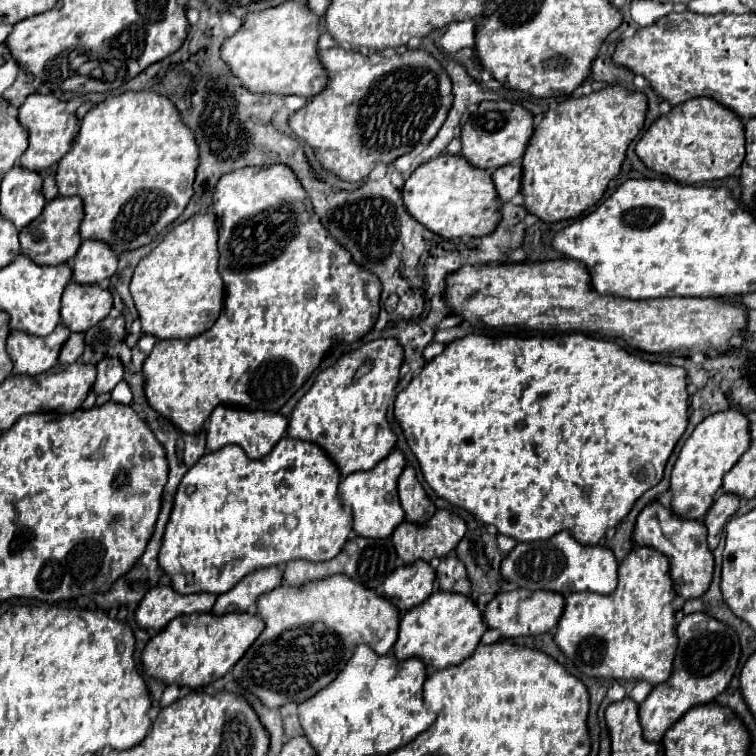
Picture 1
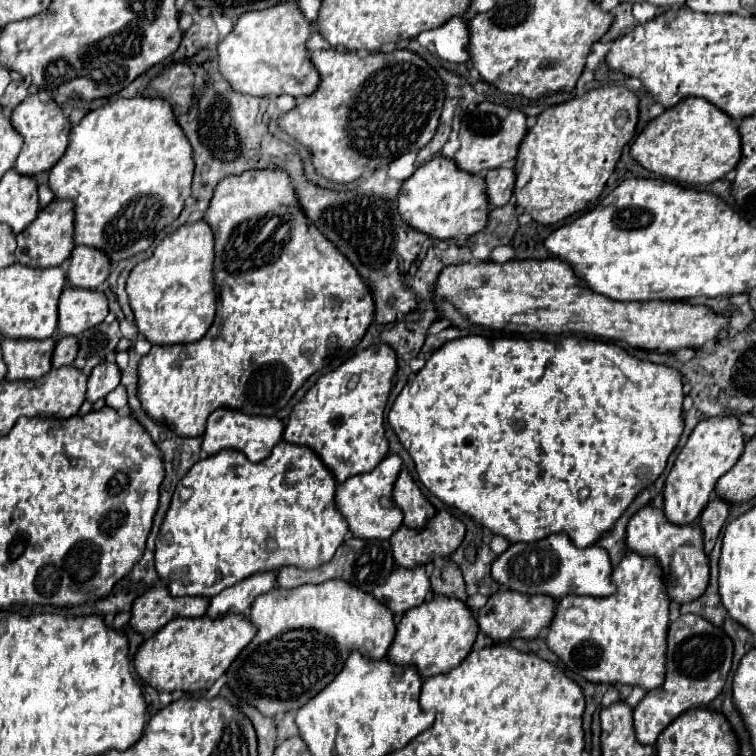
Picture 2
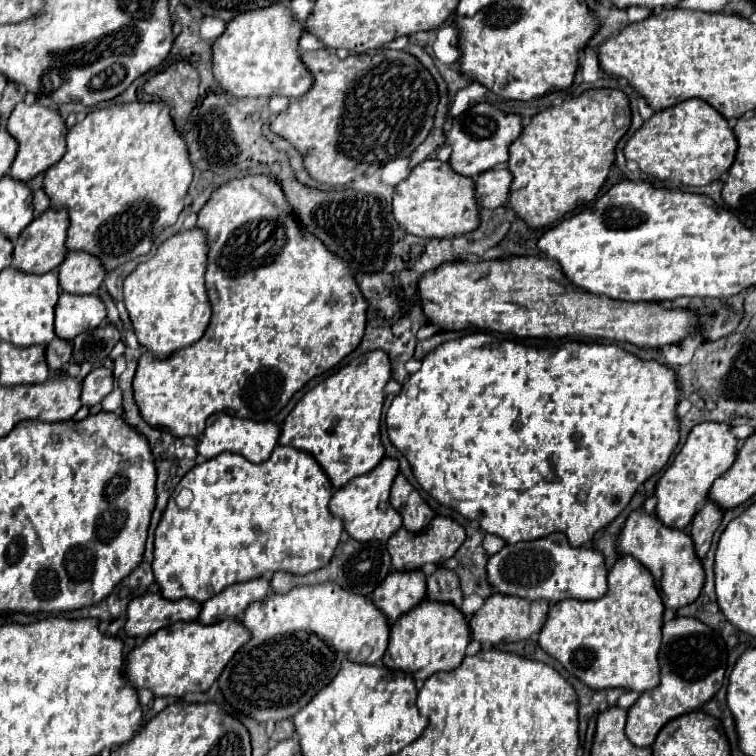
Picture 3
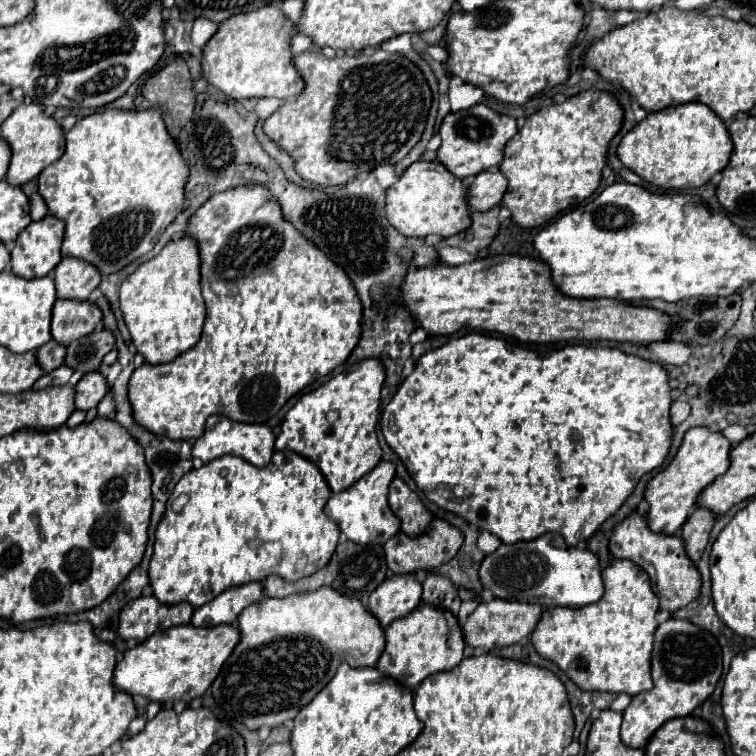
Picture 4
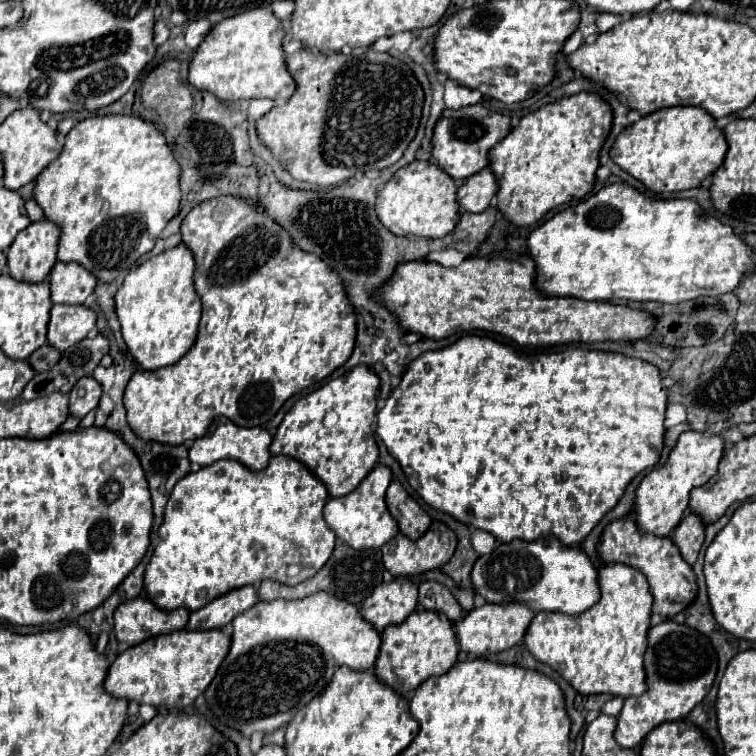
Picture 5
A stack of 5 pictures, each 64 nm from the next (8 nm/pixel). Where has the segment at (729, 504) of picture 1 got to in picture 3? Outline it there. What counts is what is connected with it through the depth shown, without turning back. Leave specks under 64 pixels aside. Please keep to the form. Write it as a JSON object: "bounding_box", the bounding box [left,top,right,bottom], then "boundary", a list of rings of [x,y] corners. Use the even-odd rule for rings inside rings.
{"bounding_box":[686,502,724,558],"boundary":[[[706,502],[692,518],[692,524],[686,528],[694,542],[694,552],[698,558],[704,558],[706,552],[710,550],[712,536],[714,536],[716,528],[720,526],[722,516],[724,516],[724,512],[718,506],[714,506],[712,502]]]}

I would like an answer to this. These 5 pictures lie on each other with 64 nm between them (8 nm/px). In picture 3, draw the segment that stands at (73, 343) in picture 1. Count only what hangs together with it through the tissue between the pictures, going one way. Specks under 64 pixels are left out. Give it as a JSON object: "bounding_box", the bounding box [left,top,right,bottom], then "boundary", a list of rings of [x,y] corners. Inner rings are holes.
{"bounding_box":[46,338,72,372],"boundary":[[[54,338],[52,344],[46,344],[46,364],[48,364],[50,372],[64,368],[70,362],[70,356],[72,356],[70,342]]]}

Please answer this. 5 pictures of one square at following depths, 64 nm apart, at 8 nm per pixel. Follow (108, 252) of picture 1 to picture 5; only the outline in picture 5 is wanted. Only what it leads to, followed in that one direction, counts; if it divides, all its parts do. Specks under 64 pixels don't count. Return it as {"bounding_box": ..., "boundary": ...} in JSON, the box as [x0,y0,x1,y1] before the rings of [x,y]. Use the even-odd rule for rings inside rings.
{"bounding_box":[50,262,98,306],"boundary":[[[56,262],[50,276],[50,300],[52,304],[80,306],[94,292],[98,280],[80,264],[62,264]]]}

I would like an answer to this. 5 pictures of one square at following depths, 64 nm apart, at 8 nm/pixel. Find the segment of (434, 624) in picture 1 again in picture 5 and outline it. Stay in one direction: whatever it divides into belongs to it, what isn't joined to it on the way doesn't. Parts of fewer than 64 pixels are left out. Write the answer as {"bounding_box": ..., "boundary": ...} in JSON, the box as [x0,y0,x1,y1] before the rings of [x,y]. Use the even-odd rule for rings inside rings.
{"bounding_box":[374,610,458,698],"boundary":[[[414,610],[402,624],[386,626],[380,638],[382,644],[374,664],[374,674],[382,684],[390,686],[402,698],[408,698],[430,676],[448,672],[458,658],[458,644],[452,622],[442,612]]]}

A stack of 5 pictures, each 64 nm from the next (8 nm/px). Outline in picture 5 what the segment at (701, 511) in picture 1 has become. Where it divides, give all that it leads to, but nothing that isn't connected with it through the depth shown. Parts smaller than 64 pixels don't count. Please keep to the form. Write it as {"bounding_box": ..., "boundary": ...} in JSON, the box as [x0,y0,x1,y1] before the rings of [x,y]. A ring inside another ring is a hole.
{"bounding_box":[636,432,724,536],"boundary":[[[700,432],[680,434],[670,458],[662,468],[648,472],[636,488],[636,524],[640,532],[650,532],[656,536],[668,536],[680,522],[682,512],[688,508],[688,494],[692,488],[706,484],[718,470],[722,458],[724,440],[720,436],[702,436]]]}

